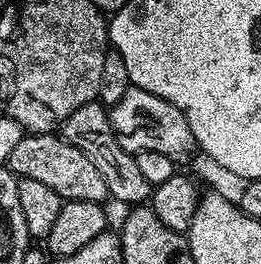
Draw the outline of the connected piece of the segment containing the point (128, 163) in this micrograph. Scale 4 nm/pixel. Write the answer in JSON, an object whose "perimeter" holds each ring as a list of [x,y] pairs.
{"perimeter":[[[101,102],[80,105],[80,109],[72,113],[72,117],[62,122],[60,134],[67,142],[76,145],[76,149],[80,149],[80,153],[84,153],[84,157],[88,157],[88,161],[96,165],[96,169],[100,169],[100,177],[104,177],[106,193],[111,200],[119,199],[122,203],[130,203],[126,205],[142,205],[149,200],[152,182],[142,172],[141,165],[134,160],[137,158],[116,141],[109,110]]]}

